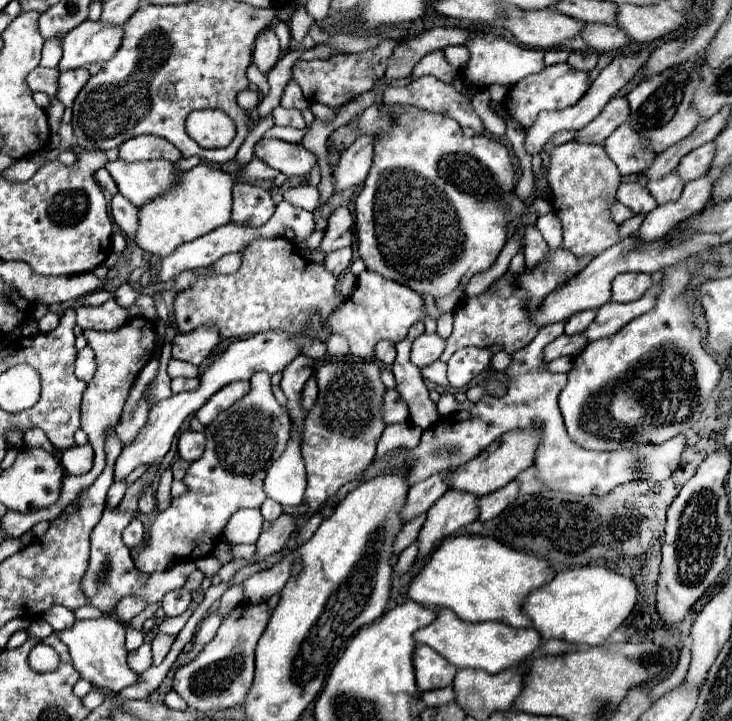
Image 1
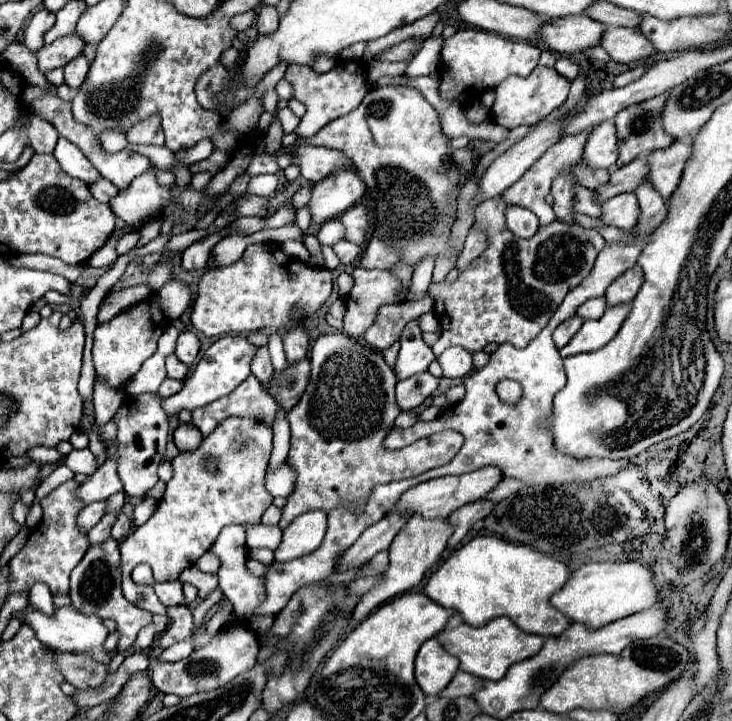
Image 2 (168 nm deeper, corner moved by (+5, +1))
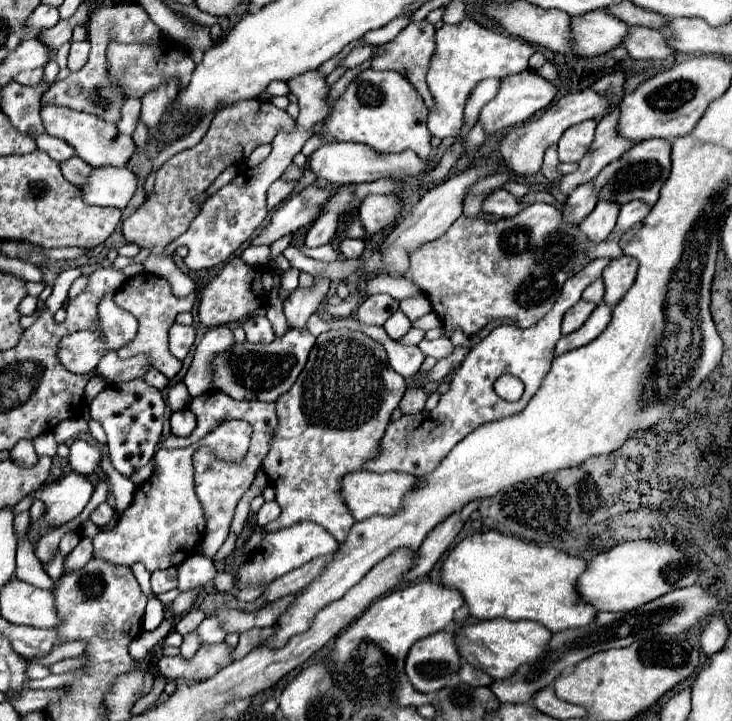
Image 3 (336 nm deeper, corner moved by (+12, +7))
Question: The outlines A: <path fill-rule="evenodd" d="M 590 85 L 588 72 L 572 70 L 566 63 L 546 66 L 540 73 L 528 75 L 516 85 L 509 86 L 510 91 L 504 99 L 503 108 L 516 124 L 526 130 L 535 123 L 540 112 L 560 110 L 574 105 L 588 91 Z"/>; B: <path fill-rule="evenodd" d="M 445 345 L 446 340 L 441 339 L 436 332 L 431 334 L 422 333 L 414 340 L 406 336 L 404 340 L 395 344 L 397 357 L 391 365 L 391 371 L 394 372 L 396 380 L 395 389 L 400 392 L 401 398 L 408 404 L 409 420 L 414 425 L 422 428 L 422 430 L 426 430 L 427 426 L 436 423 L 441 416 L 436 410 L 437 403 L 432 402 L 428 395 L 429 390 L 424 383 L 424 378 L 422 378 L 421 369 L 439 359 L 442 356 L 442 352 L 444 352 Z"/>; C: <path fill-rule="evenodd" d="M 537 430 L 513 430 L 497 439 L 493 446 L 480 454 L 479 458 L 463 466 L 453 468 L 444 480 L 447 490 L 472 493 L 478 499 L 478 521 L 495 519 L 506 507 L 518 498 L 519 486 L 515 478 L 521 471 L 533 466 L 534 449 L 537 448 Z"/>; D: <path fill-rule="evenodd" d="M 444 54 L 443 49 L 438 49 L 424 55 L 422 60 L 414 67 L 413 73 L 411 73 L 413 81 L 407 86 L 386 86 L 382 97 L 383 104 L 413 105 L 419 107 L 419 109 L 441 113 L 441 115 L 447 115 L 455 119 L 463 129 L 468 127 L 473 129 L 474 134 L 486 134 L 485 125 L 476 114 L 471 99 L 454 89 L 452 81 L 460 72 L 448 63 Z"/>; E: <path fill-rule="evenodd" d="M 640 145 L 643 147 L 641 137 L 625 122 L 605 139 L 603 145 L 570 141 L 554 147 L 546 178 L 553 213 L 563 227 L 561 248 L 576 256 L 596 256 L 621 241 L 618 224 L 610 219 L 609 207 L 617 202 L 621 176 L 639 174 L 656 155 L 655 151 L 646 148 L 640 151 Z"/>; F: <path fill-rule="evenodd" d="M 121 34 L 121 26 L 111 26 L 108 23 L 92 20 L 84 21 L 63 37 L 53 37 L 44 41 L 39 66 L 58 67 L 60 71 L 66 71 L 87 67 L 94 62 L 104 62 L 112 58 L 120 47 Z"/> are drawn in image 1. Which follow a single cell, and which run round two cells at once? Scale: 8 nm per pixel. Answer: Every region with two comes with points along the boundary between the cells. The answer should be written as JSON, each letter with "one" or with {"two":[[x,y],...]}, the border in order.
{"A":"one","B":{"two":[[413,340],[410,346],[409,359],[420,369]]},"C":{"two":[[514,480],[512,479],[504,486],[479,497]]},"D":{"two":[[413,80],[428,73],[443,82],[451,84]]},"E":{"two":[[603,145],[603,151],[615,164],[616,169],[621,175]]},"F":{"two":[[61,37],[62,54],[57,63],[58,66]]}}

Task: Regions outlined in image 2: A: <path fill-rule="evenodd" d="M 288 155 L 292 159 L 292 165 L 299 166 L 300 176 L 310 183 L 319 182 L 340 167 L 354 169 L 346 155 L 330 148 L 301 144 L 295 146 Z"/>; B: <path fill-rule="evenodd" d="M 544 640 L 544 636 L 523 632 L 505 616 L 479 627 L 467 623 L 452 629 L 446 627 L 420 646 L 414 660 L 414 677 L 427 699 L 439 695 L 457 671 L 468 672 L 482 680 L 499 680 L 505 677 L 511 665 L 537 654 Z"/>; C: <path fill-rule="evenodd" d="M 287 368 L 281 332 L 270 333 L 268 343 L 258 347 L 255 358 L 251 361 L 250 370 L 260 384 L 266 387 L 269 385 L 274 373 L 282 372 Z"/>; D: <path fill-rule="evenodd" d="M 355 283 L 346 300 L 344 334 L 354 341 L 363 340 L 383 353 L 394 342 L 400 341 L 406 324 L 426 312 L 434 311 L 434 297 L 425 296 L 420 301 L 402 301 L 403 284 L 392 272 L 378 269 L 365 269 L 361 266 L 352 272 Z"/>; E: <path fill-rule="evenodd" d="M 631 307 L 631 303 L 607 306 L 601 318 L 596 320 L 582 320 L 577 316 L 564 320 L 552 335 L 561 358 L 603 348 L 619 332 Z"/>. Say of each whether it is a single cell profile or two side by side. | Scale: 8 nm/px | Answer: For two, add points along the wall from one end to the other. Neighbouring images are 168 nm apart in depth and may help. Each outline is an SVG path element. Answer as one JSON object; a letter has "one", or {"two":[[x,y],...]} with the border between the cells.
{"A":"one","B":{"two":[[435,637],[458,660],[458,670]]},"C":{"two":[[267,345],[271,367],[274,372]]},"D":{"two":[[402,301],[384,305],[364,332],[363,339]]},"E":{"two":[[584,320],[577,331],[559,349]]}}

